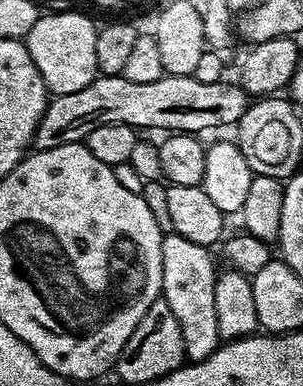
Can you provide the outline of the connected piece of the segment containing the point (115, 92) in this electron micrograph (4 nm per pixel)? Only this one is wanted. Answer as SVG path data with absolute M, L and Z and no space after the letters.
M119 74L98 76L78 92L57 94L51 99L32 138L37 150L58 148L62 144L84 142L102 124L126 124L137 131L164 130L199 135L215 126L235 127L250 105L250 96L235 81L202 84L191 74L165 74L147 84L137 84Z

